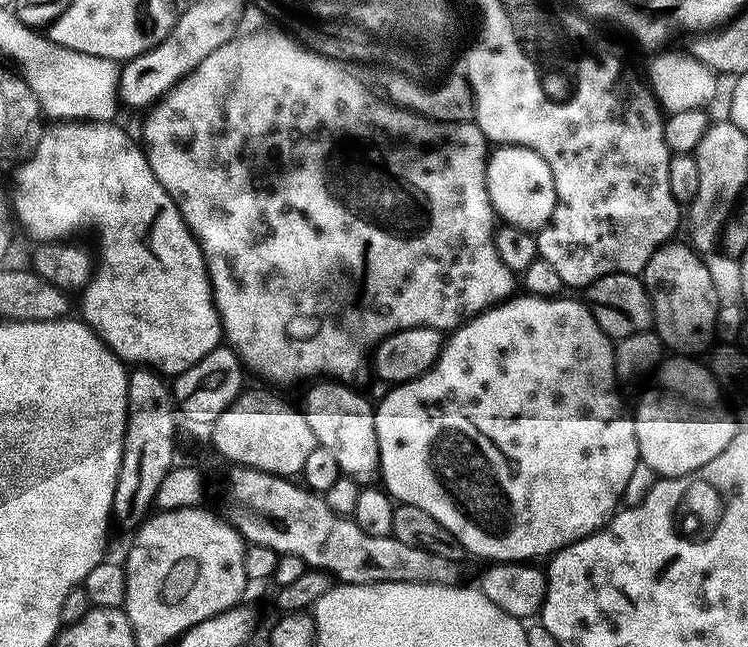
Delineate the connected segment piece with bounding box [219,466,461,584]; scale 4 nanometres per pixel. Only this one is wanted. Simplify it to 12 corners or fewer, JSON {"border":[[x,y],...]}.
{"border":[[239,466],[219,511],[340,584],[456,584],[295,479]]}

